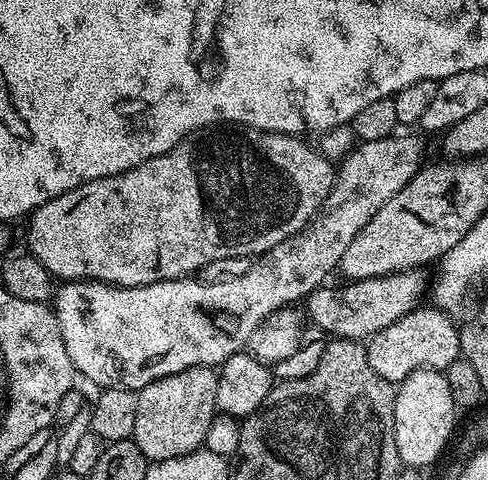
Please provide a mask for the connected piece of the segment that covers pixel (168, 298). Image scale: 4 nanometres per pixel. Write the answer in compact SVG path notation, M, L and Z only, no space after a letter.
M390 135L381 141L360 142L348 152L338 164L337 178L319 214L304 230L258 256L249 273L241 277L220 283L204 283L195 277L166 279L140 287L115 287L112 283L98 283L92 279L64 282L53 296L53 310L65 349L69 352L69 361L73 361L76 372L96 383L96 388L124 387L138 393L142 387L161 377L181 373L190 367L218 368L229 357L240 354L248 346L250 334L263 320L288 305L298 304L298 299L299 302L306 300L312 291L324 286L326 279L323 278L338 268L353 237L369 225L369 217L373 217L385 201L401 193L401 189L405 189L405 185L409 185L411 178L424 166L422 141L415 135L401 135Z

